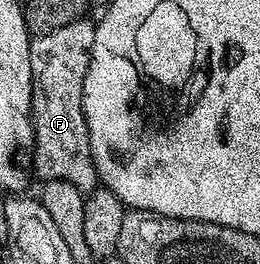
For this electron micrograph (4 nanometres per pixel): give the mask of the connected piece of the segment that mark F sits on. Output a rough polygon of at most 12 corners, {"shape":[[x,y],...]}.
{"shape":[[95,23],[30,40],[39,179],[99,189],[82,107]]}

